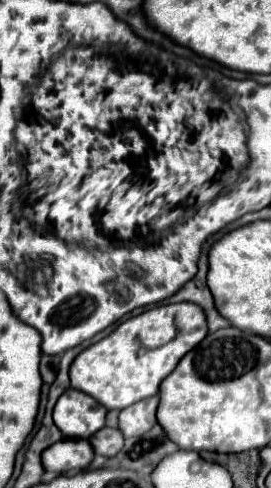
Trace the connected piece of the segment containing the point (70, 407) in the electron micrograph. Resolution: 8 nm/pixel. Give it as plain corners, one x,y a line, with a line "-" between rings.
67,389
53,409
53,421
63,437
79,439
97,433
105,425
105,415
107,409
103,405
77,389

